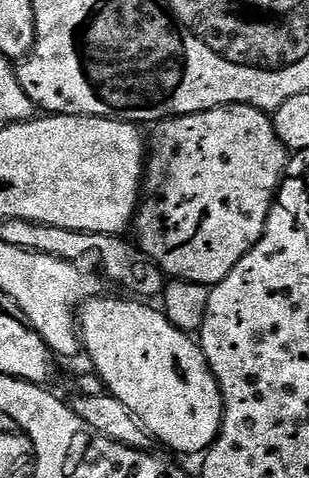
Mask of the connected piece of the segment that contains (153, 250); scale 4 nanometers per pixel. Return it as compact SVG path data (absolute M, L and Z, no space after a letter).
M226 104L224 108L173 116L155 130L155 137L149 140L145 195L133 223L134 239L168 277L206 286L220 284L263 237L267 215L287 171L288 149L275 132L272 117L250 104Z

